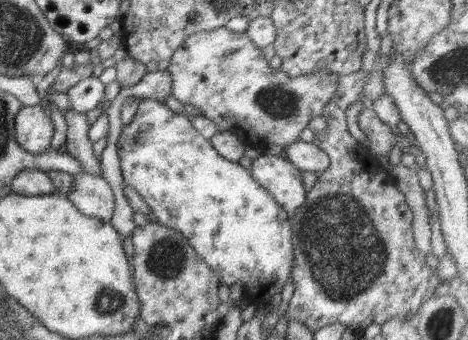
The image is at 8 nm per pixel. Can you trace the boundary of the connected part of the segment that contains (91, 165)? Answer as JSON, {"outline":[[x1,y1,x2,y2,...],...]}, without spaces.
{"outline":[[70,105,68,111,64,111,64,116,68,125,66,152,78,160,86,173,101,176,100,163,98,157,94,155,93,143,89,138,90,126,86,114,74,111]]}

